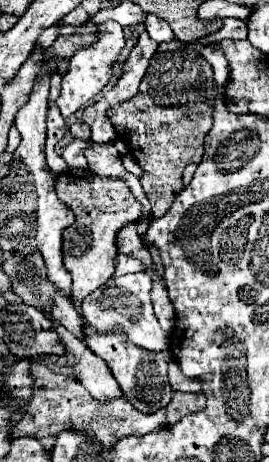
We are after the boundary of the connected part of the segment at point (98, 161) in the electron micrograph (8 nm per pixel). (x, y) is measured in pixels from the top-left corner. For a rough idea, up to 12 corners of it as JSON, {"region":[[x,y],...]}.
{"region":[[90,143],[82,151],[88,169],[100,177],[122,179],[150,217],[150,201],[140,179],[122,169],[112,143]]}

